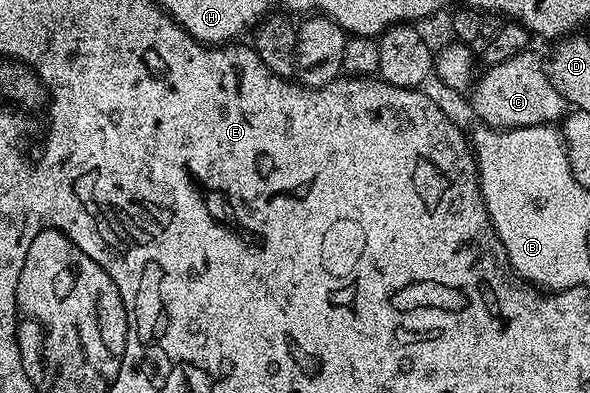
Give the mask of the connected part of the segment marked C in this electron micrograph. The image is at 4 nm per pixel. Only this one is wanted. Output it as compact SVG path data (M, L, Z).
M534 50L518 53L516 57L485 67L483 71L480 81L472 88L472 108L480 122L487 127L503 130L539 124L552 126L563 121L569 111L568 101L556 88L545 61L543 64Z

